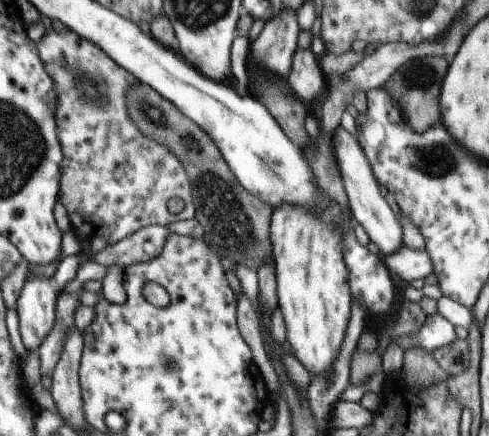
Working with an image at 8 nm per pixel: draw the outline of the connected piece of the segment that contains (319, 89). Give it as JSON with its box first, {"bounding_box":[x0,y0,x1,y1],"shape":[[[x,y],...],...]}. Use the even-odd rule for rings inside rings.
{"bounding_box":[286,48,328,105],"shape":[[[311,48],[298,49],[286,79],[291,91],[299,101],[303,101],[303,105],[312,103],[313,97],[324,95],[328,86],[317,59]]]}

